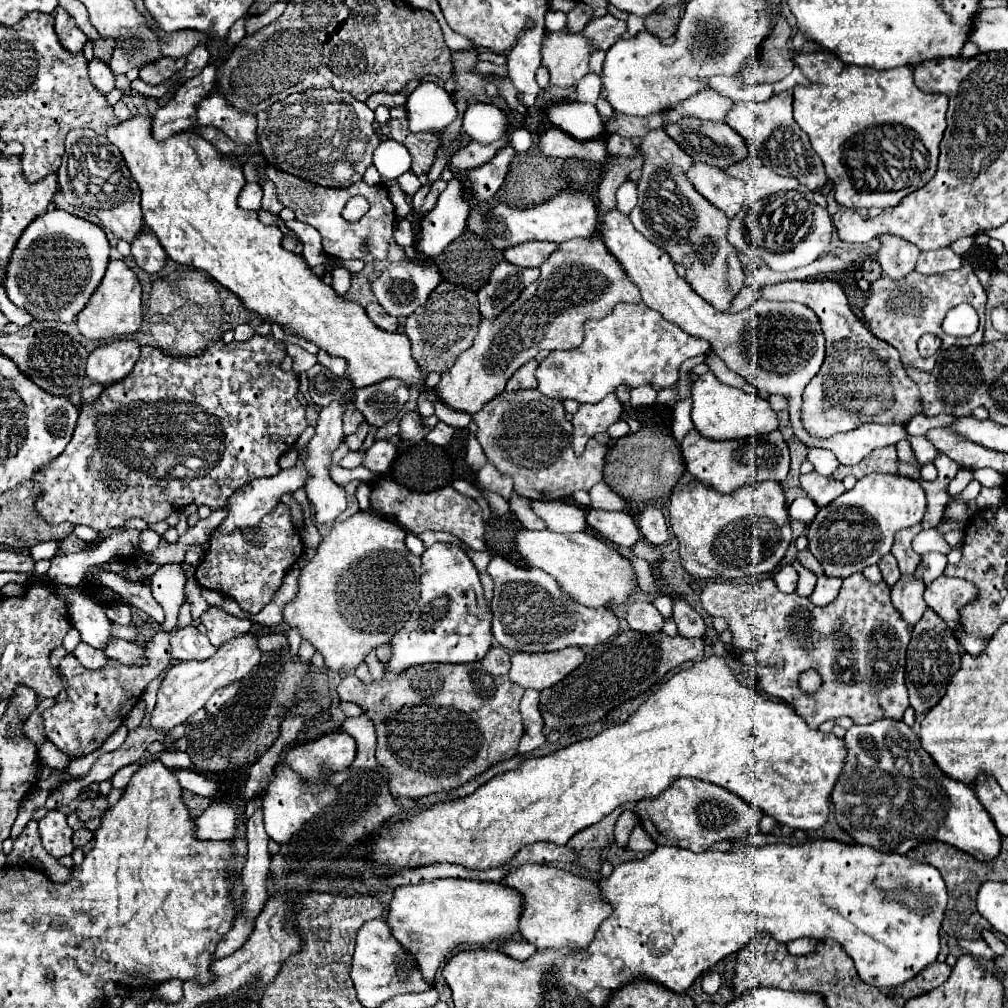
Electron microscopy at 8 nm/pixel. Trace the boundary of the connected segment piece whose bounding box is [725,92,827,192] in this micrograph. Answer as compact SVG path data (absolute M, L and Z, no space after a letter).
M779 92L767 102L737 102L727 114L725 122L747 140L749 150L767 166L771 166L771 170L775 170L779 176L793 176L811 192L817 192L827 184L827 174L823 170L821 158L809 144L809 136L793 120L791 100L791 92Z

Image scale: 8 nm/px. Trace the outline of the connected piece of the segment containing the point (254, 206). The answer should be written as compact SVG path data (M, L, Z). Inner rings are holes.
M247 182L239 194L239 206L245 210L259 212L261 210L261 198L263 198L261 186L257 182Z

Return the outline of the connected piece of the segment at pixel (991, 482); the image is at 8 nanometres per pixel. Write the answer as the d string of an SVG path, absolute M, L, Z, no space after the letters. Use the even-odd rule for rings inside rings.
M981 468L981 470L973 470L973 478L987 488L995 488L995 486L1003 486L1003 474L993 470L993 468Z

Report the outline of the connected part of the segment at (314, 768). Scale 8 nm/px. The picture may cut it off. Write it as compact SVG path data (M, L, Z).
M329 732L317 740L293 746L283 752L281 764L295 770L301 778L321 778L323 772L345 770L355 758L355 740L345 732Z

